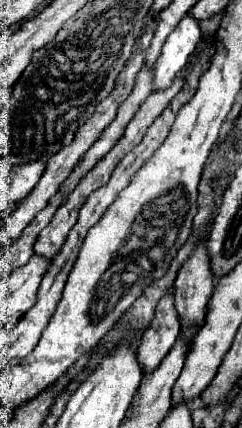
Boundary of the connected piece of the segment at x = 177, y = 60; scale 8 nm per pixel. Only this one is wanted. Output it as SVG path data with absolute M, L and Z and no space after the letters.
M185 16L177 28L167 36L163 52L153 66L153 92L165 90L173 84L179 70L185 68L189 56L201 40L199 22L193 16Z

